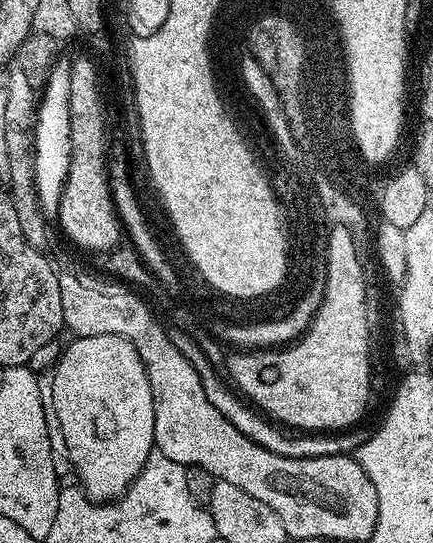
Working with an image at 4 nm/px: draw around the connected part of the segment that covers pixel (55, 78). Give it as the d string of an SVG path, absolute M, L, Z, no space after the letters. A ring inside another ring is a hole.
M60 54L52 67L48 82L41 91L36 123L36 191L40 207L47 221L60 216L62 192L65 189L67 171L71 163L71 67L74 60Z

